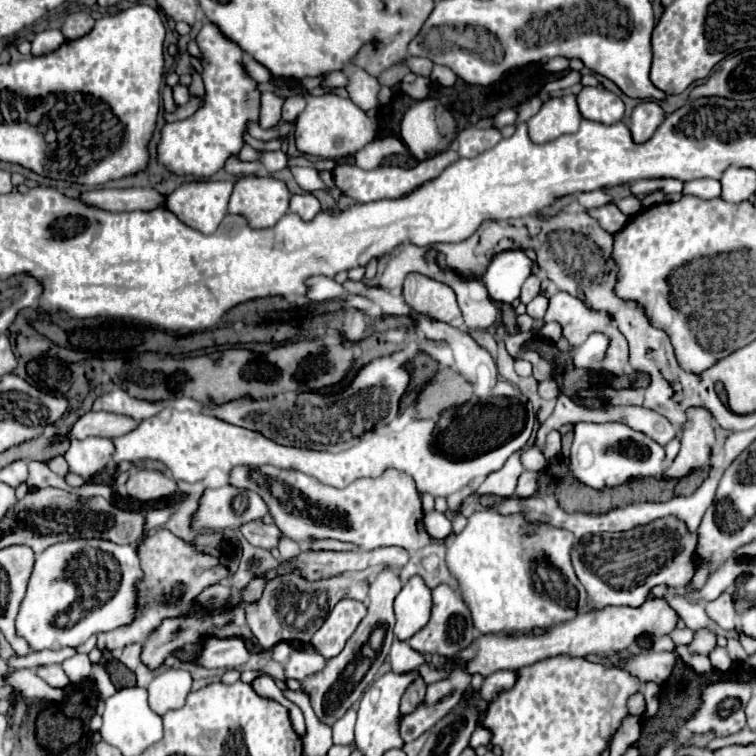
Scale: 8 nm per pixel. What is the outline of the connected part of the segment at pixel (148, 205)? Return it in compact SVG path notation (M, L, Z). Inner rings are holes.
M152 187L144 189L102 189L82 195L82 201L106 211L154 211L166 209L166 195Z

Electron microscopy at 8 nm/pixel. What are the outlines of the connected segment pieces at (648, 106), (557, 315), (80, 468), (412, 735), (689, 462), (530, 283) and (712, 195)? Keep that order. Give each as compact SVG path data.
M654 99L650 101L640 101L630 117L630 131L636 143L644 143L648 141L654 131L658 129L658 125L664 121L666 113L662 109L662 105Z
M558 291L550 297L550 307L546 311L546 321L556 321L564 327L564 337L570 341L572 347L582 345L582 341L594 333L604 331L606 325L602 325L602 313L594 311L584 305L578 297Z
M86 437L86 439L72 439L70 449L66 451L66 461L70 471L90 479L104 471L114 455L114 443L104 437Z
M452 661L448 677L428 685L424 703L402 719L400 725L402 739L406 741L408 737L406 743L410 743L424 731L432 729L446 713L450 713L464 699L464 693L470 689L470 681L472 675L466 671L466 663Z
M690 407L686 411L686 417L688 423L680 431L682 449L664 479L684 477L698 467L706 467L710 461L714 445L714 425L710 411L704 407Z
M530 275L522 287L522 293L520 293L520 301L522 303L530 303L536 295L540 293L540 279L536 275Z
M714 179L686 181L682 195L694 195L700 199L716 199L716 197L720 197L720 183Z

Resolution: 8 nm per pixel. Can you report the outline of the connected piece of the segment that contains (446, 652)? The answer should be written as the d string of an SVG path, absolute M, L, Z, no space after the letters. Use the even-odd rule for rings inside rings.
M438 585L432 589L432 615L430 621L408 639L408 645L418 651L420 655L440 655L440 657L454 657L462 649L470 647L474 643L474 625L470 619L470 611L466 603L460 599L456 591L452 591L448 585Z

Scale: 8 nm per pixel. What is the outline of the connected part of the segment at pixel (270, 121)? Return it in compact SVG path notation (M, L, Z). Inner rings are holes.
M274 91L262 93L262 105L260 105L259 125L263 129L270 129L277 125L282 117L282 105L286 97L276 95Z

